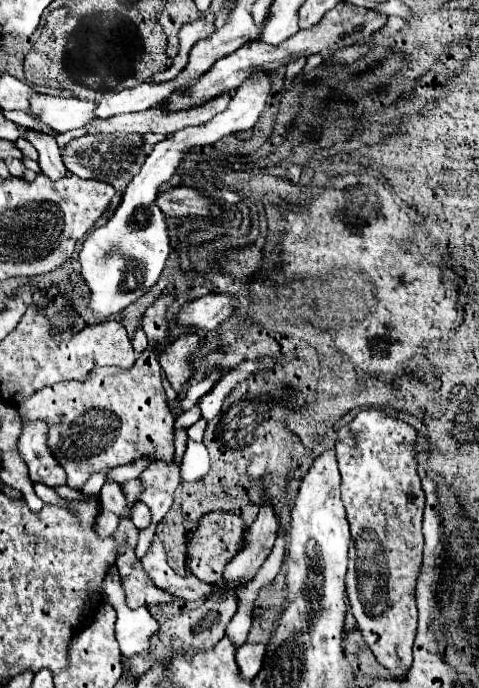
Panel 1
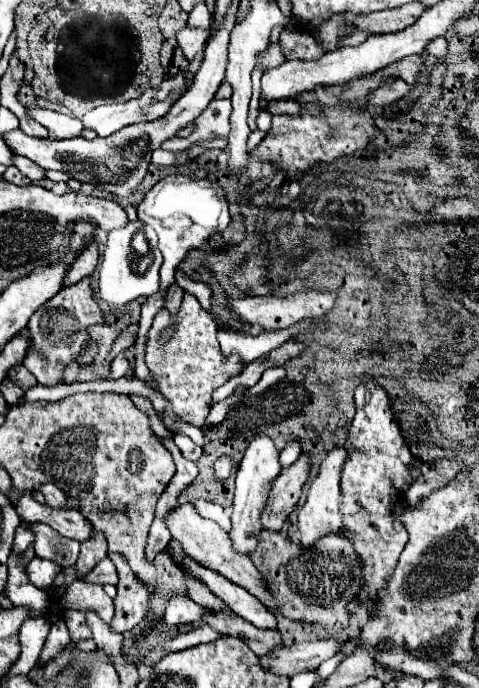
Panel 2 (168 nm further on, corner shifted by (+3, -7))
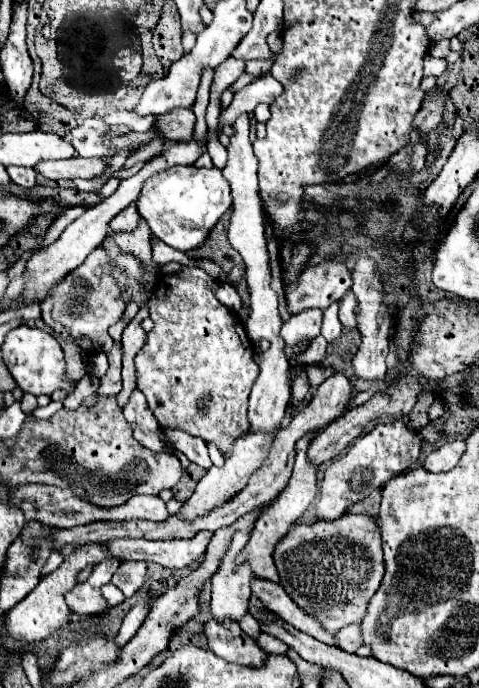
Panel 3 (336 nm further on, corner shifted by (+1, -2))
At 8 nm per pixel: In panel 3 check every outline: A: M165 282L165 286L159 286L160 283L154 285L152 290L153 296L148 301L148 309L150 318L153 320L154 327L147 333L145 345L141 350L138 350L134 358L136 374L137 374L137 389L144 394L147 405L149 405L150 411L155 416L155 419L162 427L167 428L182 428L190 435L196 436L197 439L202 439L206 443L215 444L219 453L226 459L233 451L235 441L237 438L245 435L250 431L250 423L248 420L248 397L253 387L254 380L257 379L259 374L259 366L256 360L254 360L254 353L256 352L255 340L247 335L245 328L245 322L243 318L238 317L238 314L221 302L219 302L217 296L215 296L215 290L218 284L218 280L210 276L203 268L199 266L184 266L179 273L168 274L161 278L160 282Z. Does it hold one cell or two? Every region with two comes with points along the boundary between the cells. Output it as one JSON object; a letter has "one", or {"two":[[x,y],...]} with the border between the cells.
{"A":"one"}

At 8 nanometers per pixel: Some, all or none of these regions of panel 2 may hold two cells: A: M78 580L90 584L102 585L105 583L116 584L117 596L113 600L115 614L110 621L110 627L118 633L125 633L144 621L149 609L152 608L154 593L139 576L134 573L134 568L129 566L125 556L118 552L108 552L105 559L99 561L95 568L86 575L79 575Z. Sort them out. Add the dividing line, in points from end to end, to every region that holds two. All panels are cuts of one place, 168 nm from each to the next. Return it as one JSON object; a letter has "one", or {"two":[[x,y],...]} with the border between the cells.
{"A":{"two":[[107,556],[116,569],[116,584]]}}

